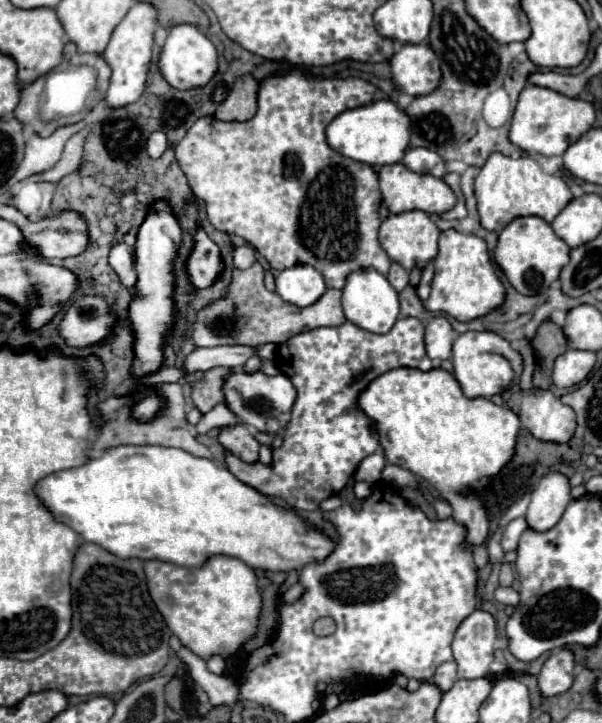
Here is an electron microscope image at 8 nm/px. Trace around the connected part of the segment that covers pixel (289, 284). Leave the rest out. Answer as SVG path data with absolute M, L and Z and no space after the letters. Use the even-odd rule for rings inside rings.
M294 265L276 275L276 293L282 301L296 307L308 307L316 303L326 291L324 277L310 265Z

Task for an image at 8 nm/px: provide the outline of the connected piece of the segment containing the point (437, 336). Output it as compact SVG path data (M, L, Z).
M434 317L428 321L424 331L424 345L430 359L448 359L452 353L452 343L456 339L456 331L446 321L446 317Z

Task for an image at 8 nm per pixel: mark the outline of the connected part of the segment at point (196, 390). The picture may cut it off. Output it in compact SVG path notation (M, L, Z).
M216 367L216 369L206 371L202 375L202 379L192 383L192 401L202 413L206 413L208 409L212 409L212 405L222 401L222 397L224 397L222 385L224 385L224 379L228 377L228 373L232 373L232 369Z

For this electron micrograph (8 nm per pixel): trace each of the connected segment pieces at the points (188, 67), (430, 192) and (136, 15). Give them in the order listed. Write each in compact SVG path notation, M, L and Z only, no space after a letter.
M174 25L162 47L158 67L162 77L174 89L194 89L206 85L214 77L218 69L218 53L214 43L204 33L200 33L194 25Z
M402 163L380 167L378 169L378 183L380 183L380 191L382 191L382 201L386 203L390 213L404 213L404 211L420 209L430 215L442 215L442 213L450 211L456 203L452 189L442 179L432 177L432 175L414 173L414 171L406 169Z
M140 1L128 11L128 15L114 29L110 43L108 43L106 51L102 53L104 61L112 69L110 87L108 87L106 97L104 97L104 103L108 107L118 109L118 107L130 105L130 103L138 101L140 95L144 93L146 77L148 77L148 65L150 65L154 29L156 29L156 9L152 9L152 5L144 5Z

